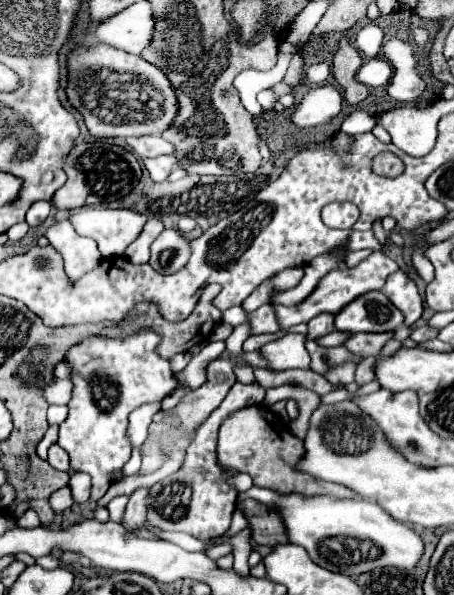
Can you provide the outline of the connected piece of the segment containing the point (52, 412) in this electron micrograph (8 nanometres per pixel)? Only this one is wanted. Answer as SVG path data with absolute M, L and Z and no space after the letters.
M52 405L52 407L48 409L48 421L60 425L60 423L64 421L66 413L68 413L68 407L66 407L66 405Z

